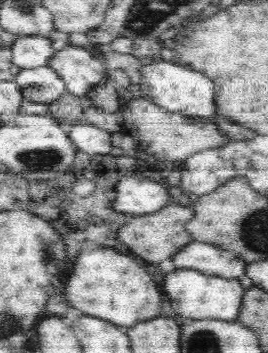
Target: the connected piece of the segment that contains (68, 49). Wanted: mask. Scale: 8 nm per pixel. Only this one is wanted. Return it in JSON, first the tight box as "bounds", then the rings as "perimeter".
{"bounds":[47,44,111,97],"perimeter":[[[70,44],[55,52],[47,64],[65,81],[66,92],[82,97],[103,79],[111,76],[111,70],[100,57],[91,53],[89,46]]]}

